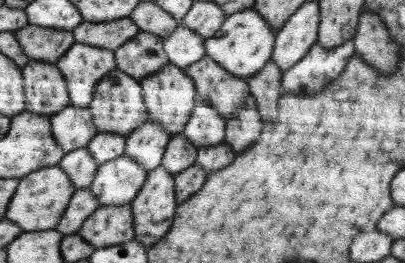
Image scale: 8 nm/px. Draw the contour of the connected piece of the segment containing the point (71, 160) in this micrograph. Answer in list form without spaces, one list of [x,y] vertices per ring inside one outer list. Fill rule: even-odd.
[[[86,147],[65,154],[58,166],[68,173],[76,189],[89,188],[98,168]]]

